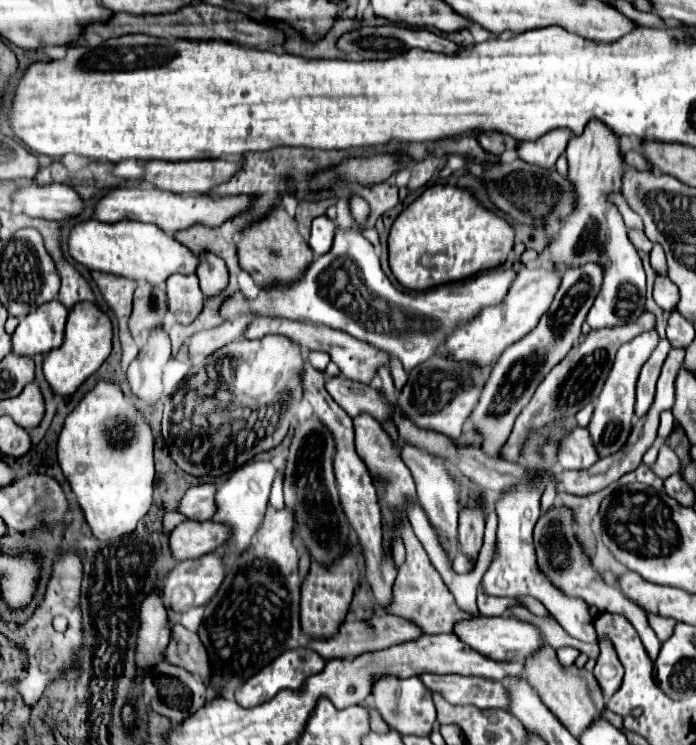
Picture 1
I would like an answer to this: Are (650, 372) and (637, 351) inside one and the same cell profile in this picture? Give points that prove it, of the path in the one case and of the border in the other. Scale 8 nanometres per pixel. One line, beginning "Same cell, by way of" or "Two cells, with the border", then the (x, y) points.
Two cells, with the border (635, 418), (637, 379), (639, 378), (642, 366), (650, 358), (661, 339)

